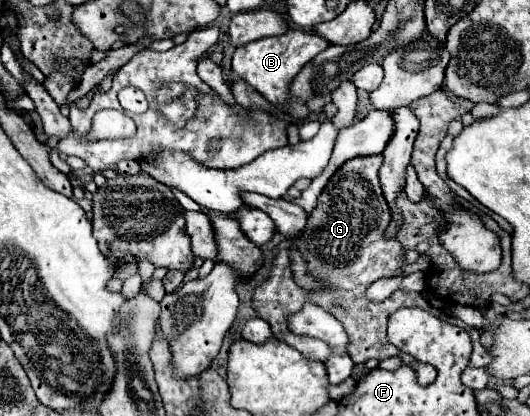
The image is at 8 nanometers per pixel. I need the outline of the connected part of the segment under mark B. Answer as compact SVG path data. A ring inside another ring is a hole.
M302 29L286 31L278 37L264 37L258 41L252 41L250 45L244 45L242 49L234 51L232 57L232 73L246 81L252 89L256 89L264 99L274 103L288 101L288 85L294 79L294 75L318 53L322 53L330 43L316 33L306 33Z

